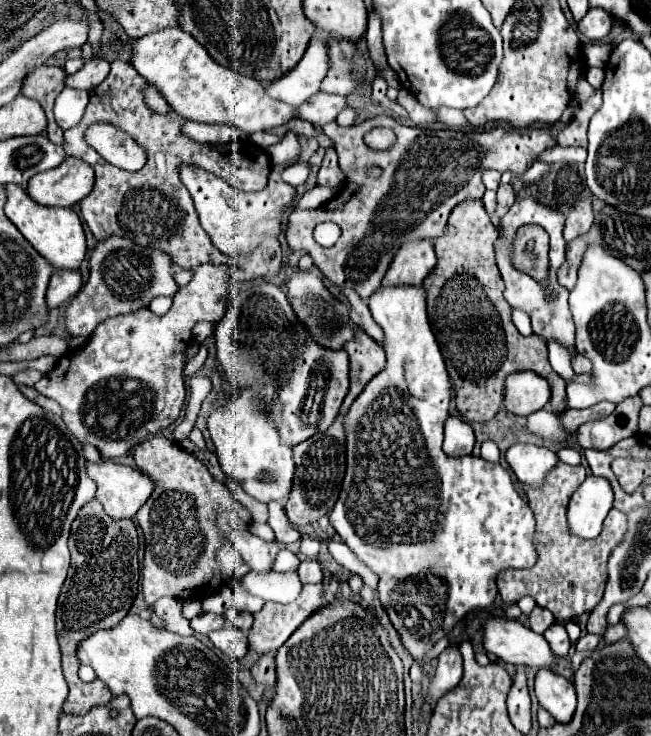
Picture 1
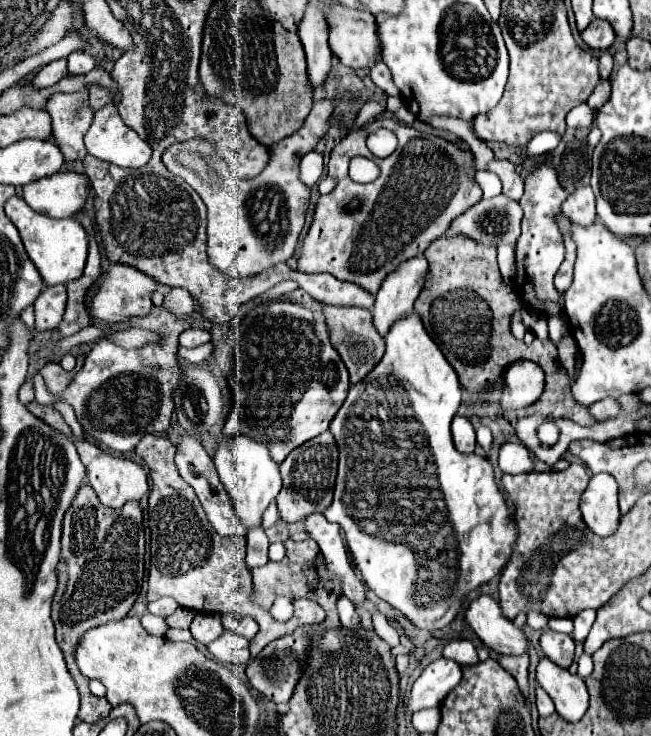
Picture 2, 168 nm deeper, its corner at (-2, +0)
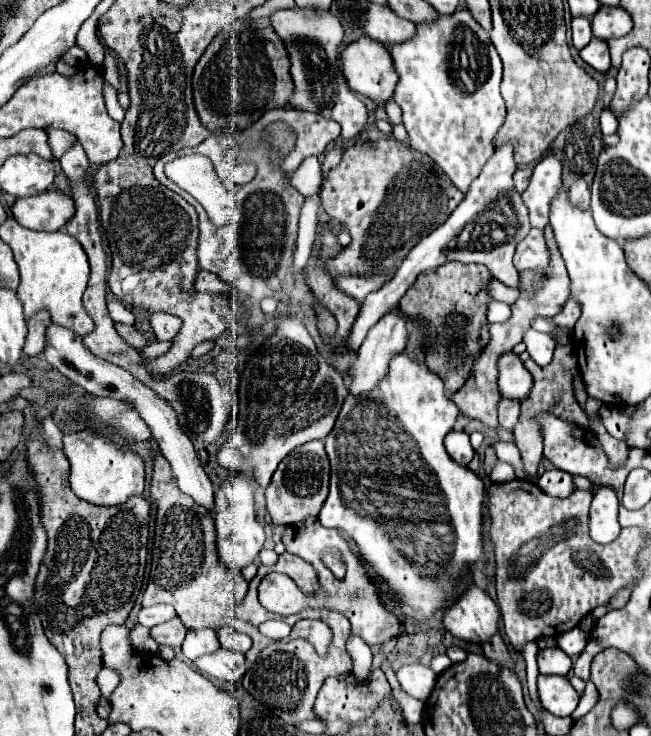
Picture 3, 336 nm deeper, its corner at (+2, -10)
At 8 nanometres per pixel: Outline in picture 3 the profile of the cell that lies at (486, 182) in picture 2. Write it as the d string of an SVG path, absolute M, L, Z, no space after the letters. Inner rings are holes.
M461 9L453 15L439 15L435 21L417 23L415 35L405 43L395 43L389 53L399 75L395 101L403 111L403 125L409 133L411 147L427 153L449 175L453 185L465 193L481 173L481 167L493 157L495 147L491 139L505 119L505 101L499 93L503 65L489 33L473 19L469 9Z

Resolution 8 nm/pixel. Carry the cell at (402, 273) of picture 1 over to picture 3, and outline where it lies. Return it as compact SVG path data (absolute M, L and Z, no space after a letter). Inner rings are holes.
M393 307L391 311L385 313L385 317L381 317L381 321L377 321L377 323L369 329L363 345L359 347L357 363L353 363L353 369L351 369L353 379L351 379L351 383L349 383L349 391L351 391L353 395L361 395L361 393L371 391L371 389L379 383L379 379L387 373L387 363L389 363L389 359L391 359L393 355L405 351L407 341L409 341L407 321L399 317L399 307Z

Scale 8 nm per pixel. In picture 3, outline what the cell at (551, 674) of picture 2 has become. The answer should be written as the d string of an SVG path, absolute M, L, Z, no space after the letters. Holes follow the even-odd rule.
M539 675L537 679L541 705L557 715L557 717L571 717L579 703L579 693L573 689L567 677L555 675Z

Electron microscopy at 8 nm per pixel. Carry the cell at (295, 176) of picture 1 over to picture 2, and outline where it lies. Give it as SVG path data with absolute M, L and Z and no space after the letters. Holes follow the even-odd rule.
M309 151L301 159L301 181L311 187L321 179L321 173L323 173L323 155L317 151Z

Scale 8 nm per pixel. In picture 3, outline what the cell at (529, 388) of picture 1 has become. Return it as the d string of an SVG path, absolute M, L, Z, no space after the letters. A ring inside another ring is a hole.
M505 353L499 359L499 391L505 399L527 399L533 387L533 377L515 353Z

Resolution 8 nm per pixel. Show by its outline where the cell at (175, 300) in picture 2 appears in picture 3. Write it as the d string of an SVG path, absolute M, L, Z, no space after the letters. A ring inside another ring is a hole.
M149 311L149 321L151 321L151 327L159 341L171 341L183 325L183 321L179 317L169 315L165 311Z

